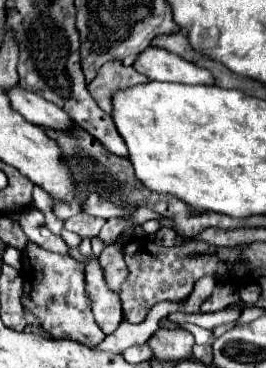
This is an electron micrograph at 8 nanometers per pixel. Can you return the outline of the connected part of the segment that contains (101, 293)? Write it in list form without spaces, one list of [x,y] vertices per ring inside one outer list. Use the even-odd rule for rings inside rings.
[[[94,257],[86,265],[86,285],[88,285],[88,295],[92,301],[92,311],[94,311],[96,323],[108,335],[120,325],[122,307],[120,307],[118,297],[106,287],[102,269],[98,265],[98,259],[94,259]]]

